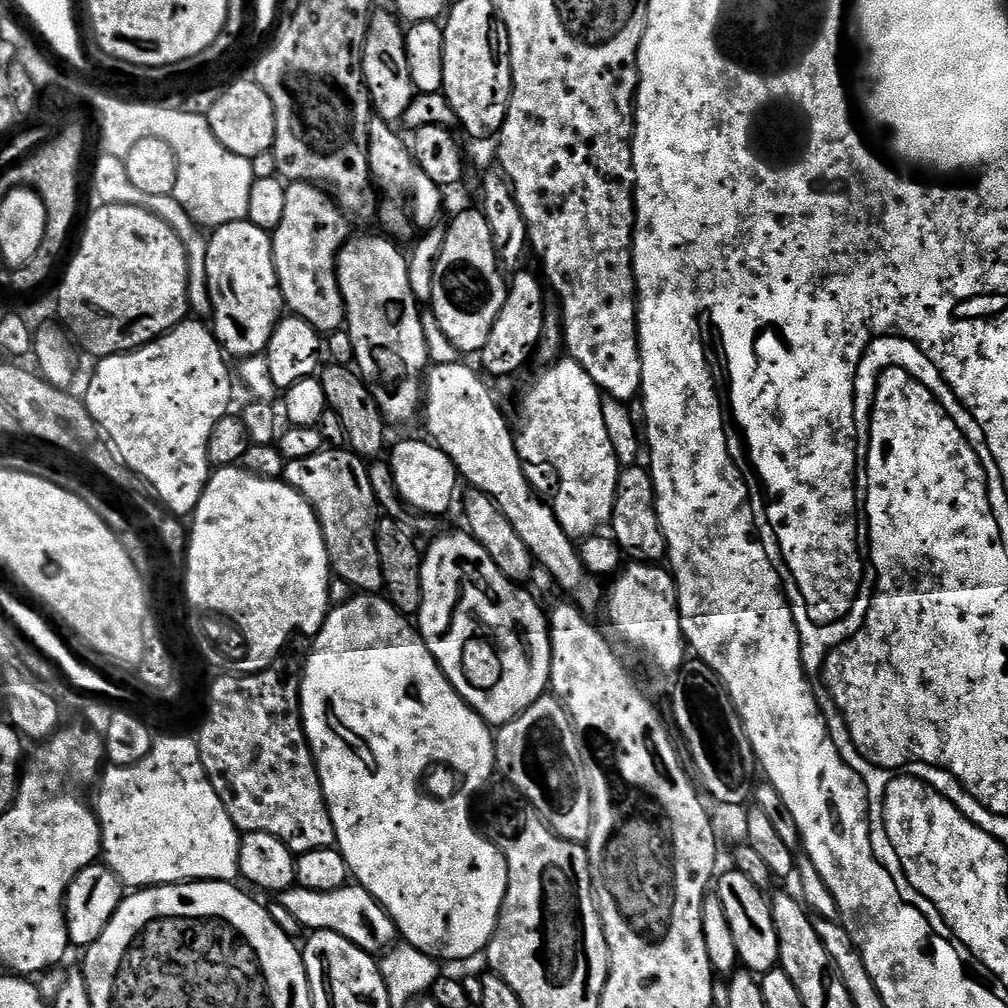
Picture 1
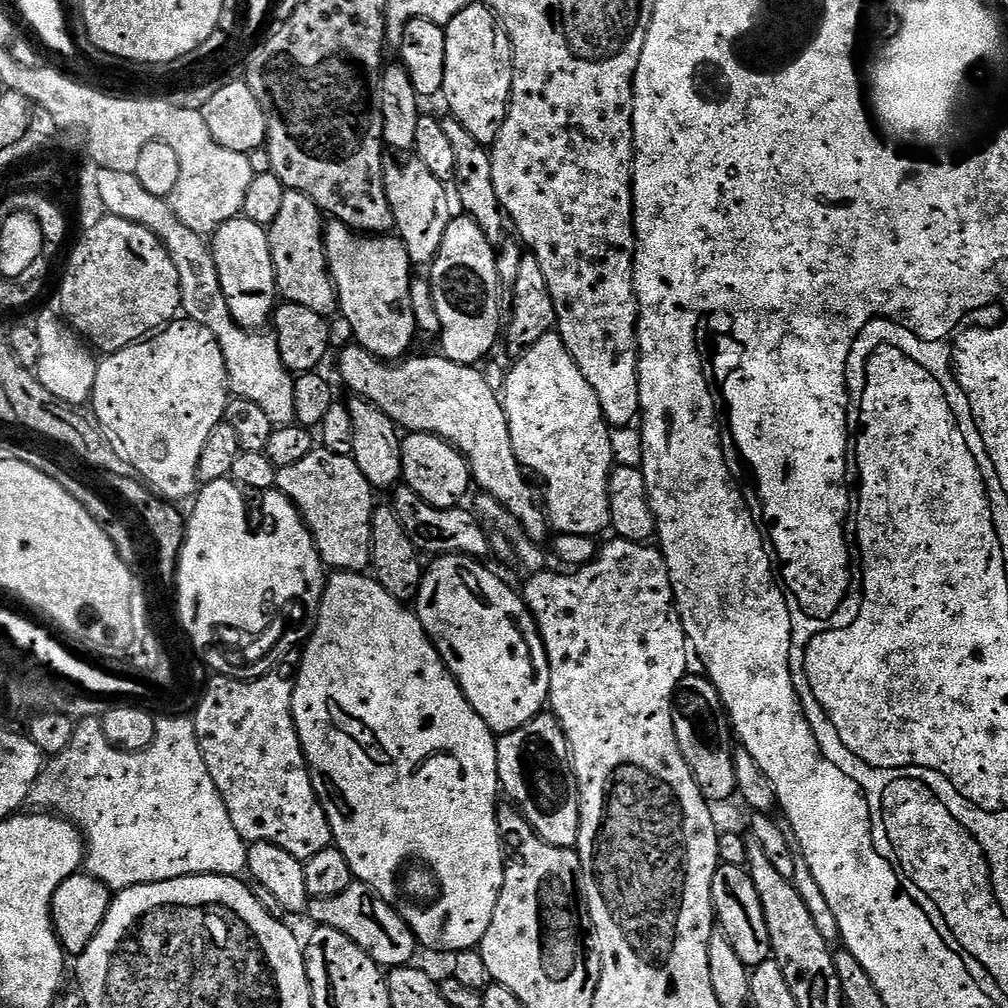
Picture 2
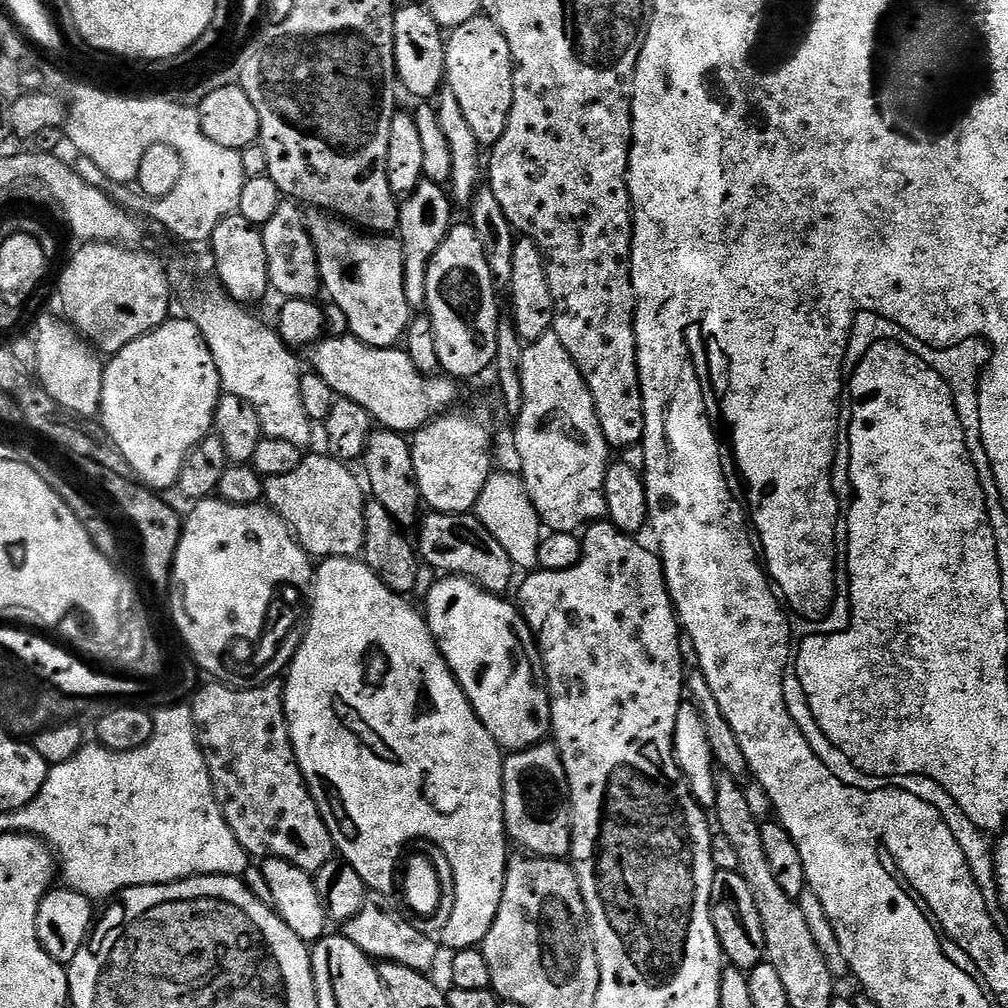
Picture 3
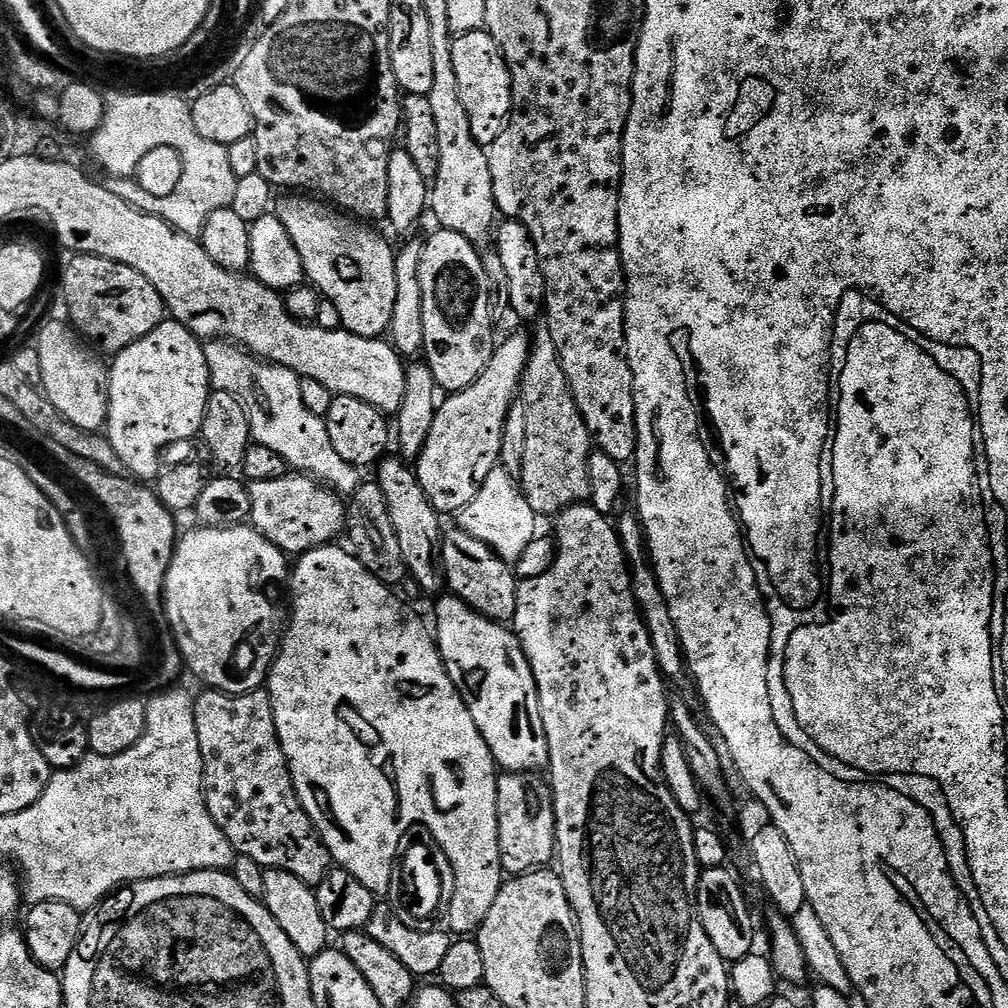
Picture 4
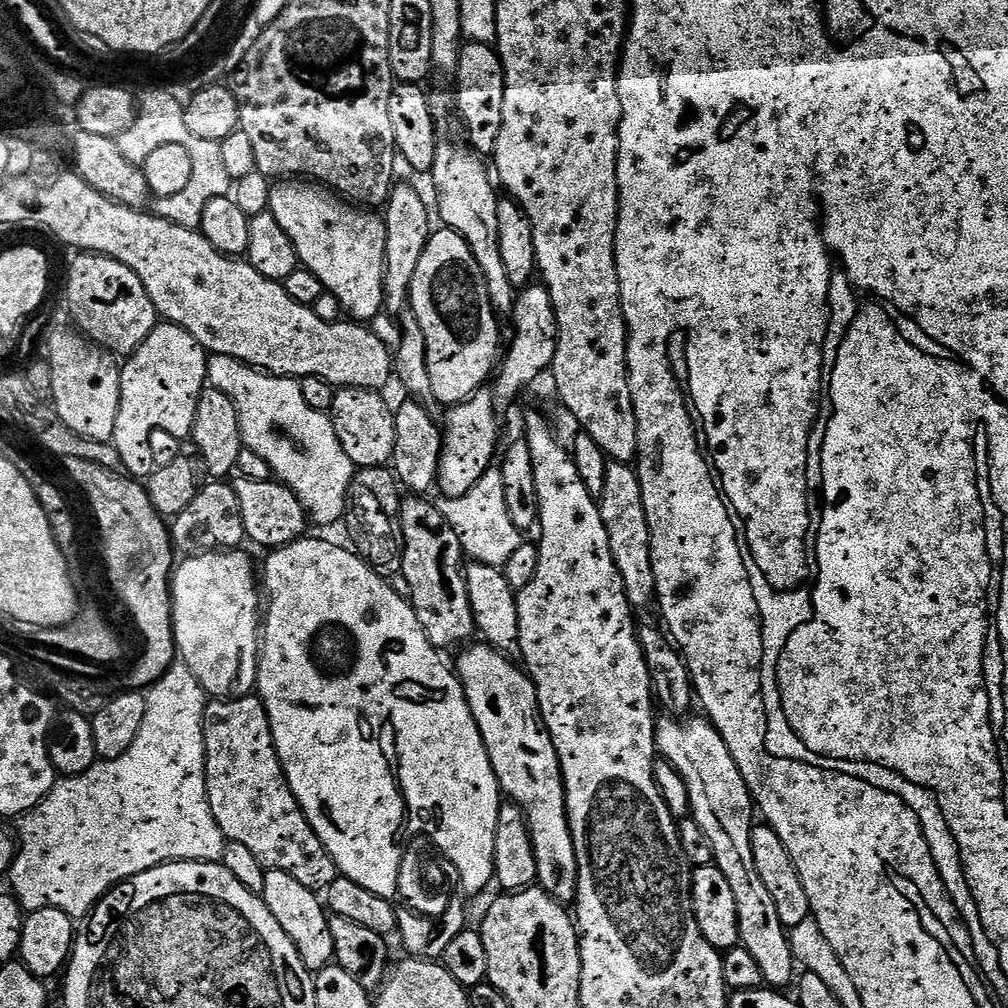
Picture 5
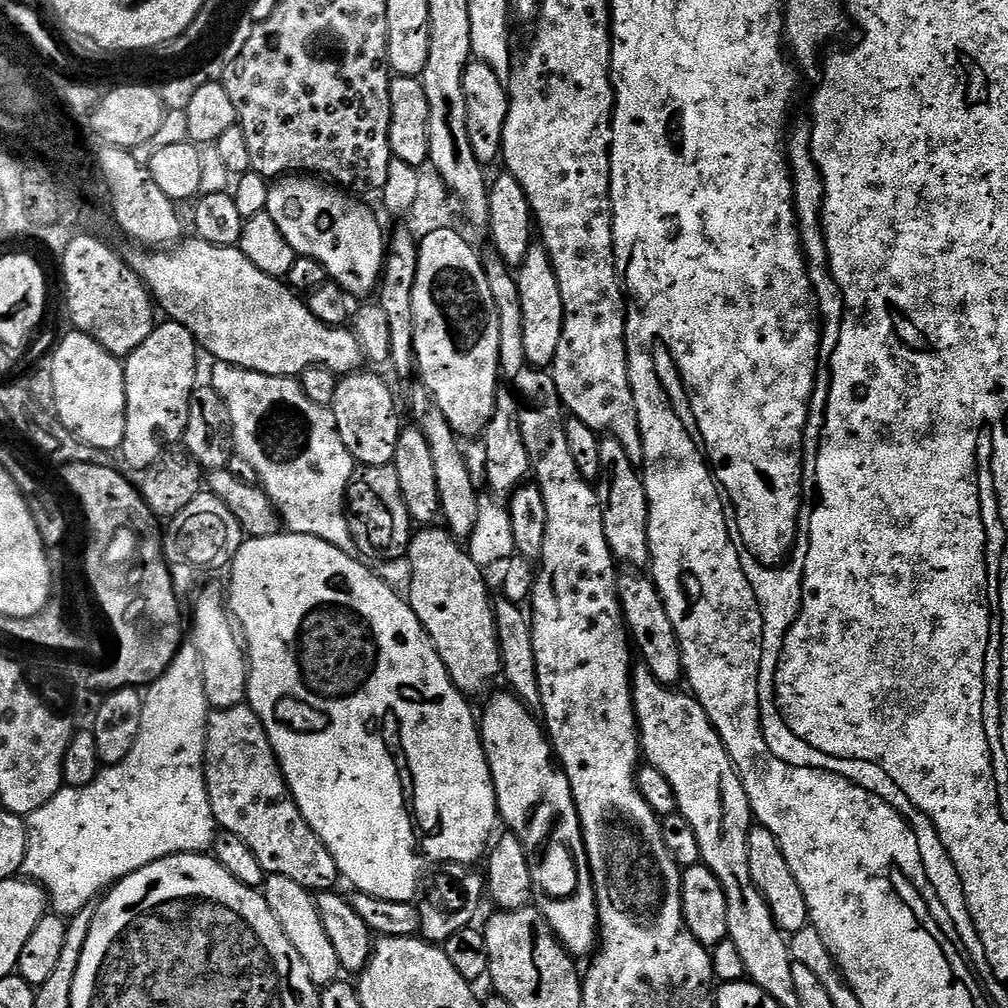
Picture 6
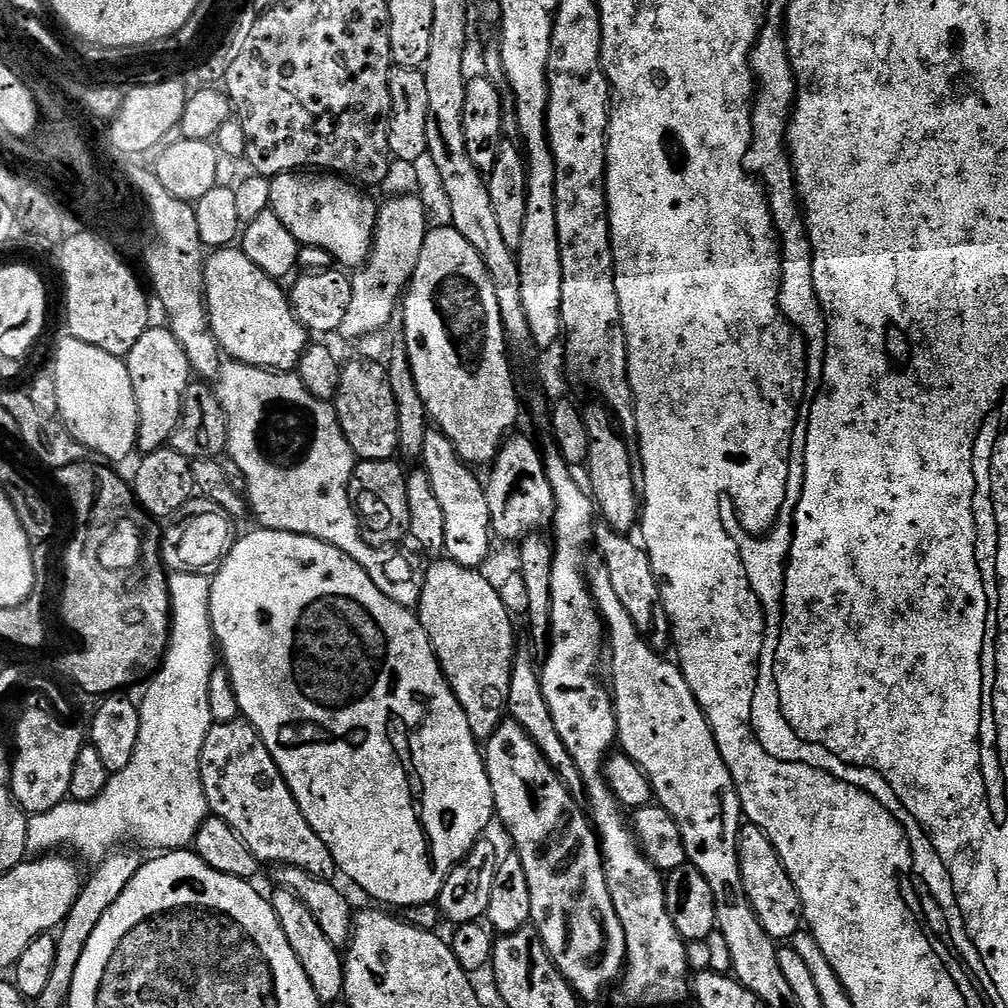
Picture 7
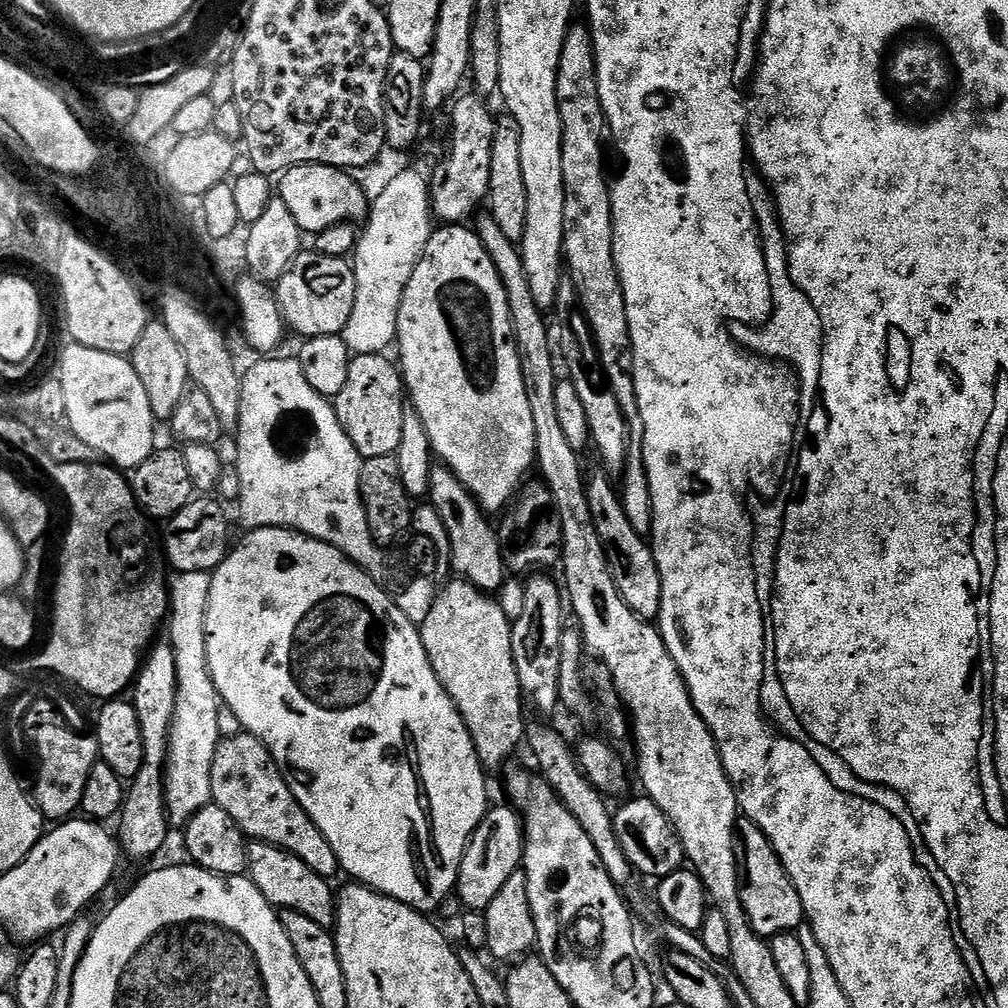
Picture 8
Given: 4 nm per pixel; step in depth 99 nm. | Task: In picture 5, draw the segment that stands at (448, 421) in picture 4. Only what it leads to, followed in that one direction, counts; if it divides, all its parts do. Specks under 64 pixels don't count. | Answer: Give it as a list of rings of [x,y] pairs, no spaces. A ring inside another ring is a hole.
[[[540,282],[529,284],[517,295],[510,320],[511,323],[516,323],[516,337],[513,338],[509,348],[507,345],[506,355],[495,377],[496,392],[504,400],[514,399],[523,388],[530,387],[543,372],[545,375],[551,369],[552,359],[556,353],[556,340],[560,336],[552,299],[547,288]],[[507,352],[508,357],[506,357]],[[499,372],[500,377],[498,377]],[[481,390],[468,400],[455,405],[451,409],[448,421],[442,424],[443,444],[440,454],[440,468],[438,479],[439,495],[458,499],[472,490],[488,468],[493,467],[498,456],[496,443],[500,440],[500,424],[496,421],[496,400]],[[496,456],[496,457],[495,457]],[[494,459],[494,460],[492,460]]]

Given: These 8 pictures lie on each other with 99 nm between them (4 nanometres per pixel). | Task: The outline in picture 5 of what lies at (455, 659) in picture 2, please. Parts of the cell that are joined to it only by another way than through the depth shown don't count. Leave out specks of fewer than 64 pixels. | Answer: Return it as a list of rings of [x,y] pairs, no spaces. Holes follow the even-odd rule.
[[[479,643],[463,649],[465,652],[454,663],[454,671],[460,677],[472,716],[484,739],[501,793],[523,810],[528,822],[534,858],[538,862],[539,887],[557,898],[563,897],[563,892],[574,894],[578,890],[578,858],[568,825],[564,779],[554,742],[540,713],[536,685],[519,663],[487,643]]]

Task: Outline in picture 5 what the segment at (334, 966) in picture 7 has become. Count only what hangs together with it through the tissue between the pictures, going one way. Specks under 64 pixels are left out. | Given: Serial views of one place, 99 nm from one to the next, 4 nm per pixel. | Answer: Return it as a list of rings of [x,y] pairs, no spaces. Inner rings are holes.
[[[268,870],[264,873],[262,895],[270,914],[274,914],[274,918],[278,918],[278,926],[282,926],[282,930],[286,930],[286,934],[294,942],[294,946],[309,972],[318,973],[333,963],[336,951],[334,950],[334,938],[328,929],[329,913],[317,893],[302,886],[302,882],[298,882],[298,878],[290,878],[290,874],[286,874],[282,870]]]

